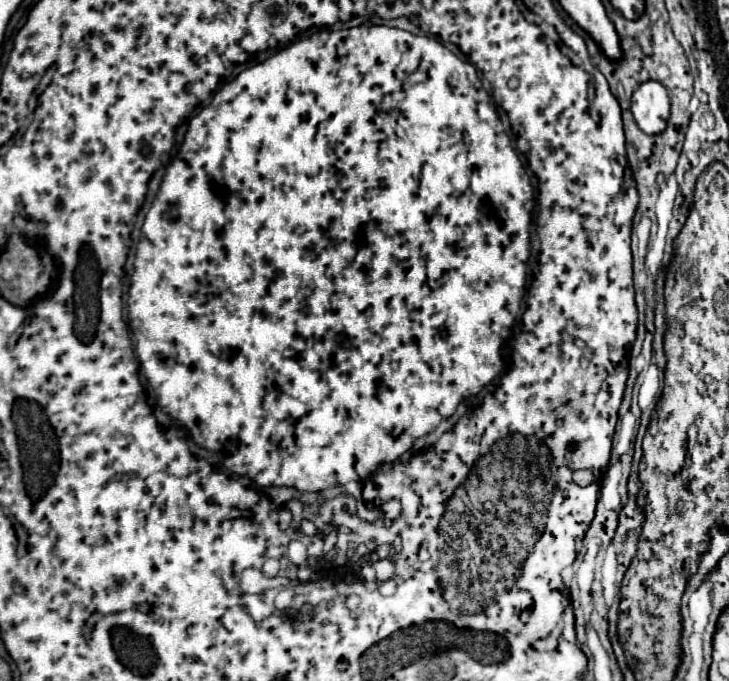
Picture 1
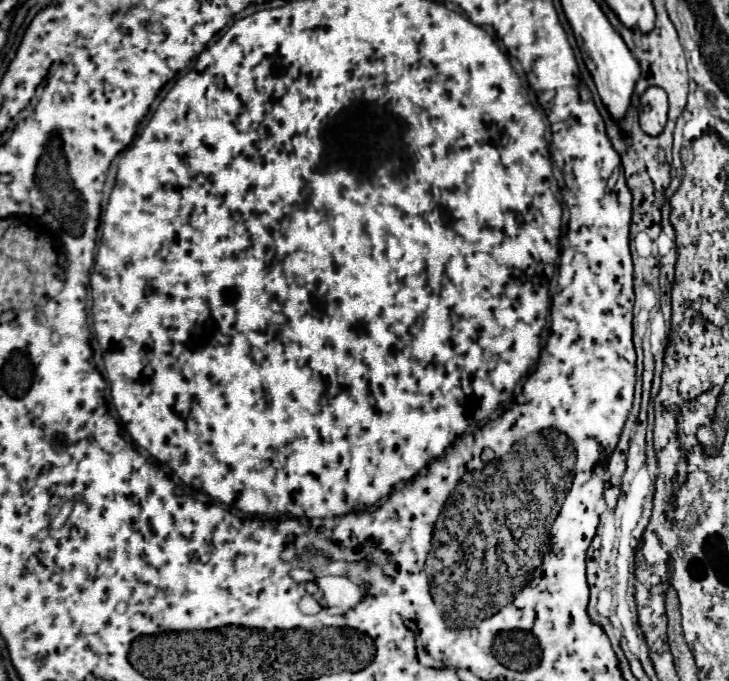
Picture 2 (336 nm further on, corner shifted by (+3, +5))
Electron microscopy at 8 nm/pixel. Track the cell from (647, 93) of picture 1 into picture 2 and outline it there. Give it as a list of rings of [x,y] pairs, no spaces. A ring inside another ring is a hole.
[[[648,87],[648,91],[640,99],[640,127],[644,133],[656,137],[662,133],[666,125],[668,113],[668,97],[660,87]]]

